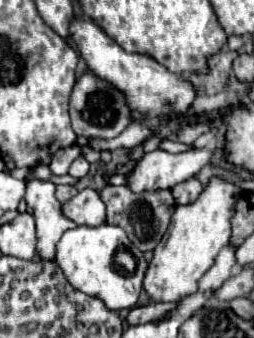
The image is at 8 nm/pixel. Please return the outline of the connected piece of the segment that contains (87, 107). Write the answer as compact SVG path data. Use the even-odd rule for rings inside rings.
M83 73L81 77L77 77L77 81L73 85L73 91L71 91L69 113L71 113L73 131L77 135L83 135L83 137L113 139L119 133L123 133L127 129L127 125L133 121L131 109L129 109L127 99L125 99L125 93L115 89L109 81L93 75L93 73Z

